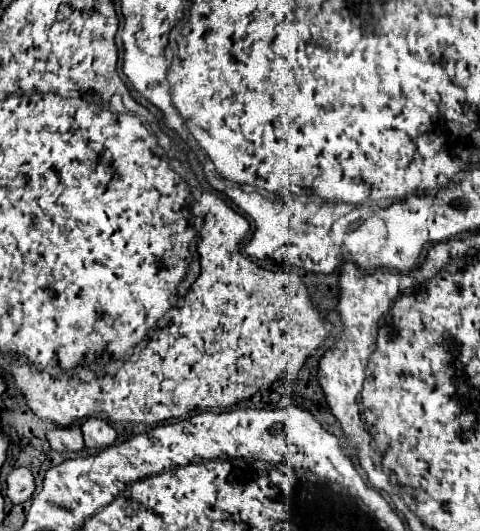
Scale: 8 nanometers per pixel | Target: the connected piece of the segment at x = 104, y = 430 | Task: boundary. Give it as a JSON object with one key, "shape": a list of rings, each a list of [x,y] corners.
{"shape":[[[86,418],[82,422],[82,432],[88,448],[106,448],[116,440],[116,430],[100,418]]]}

